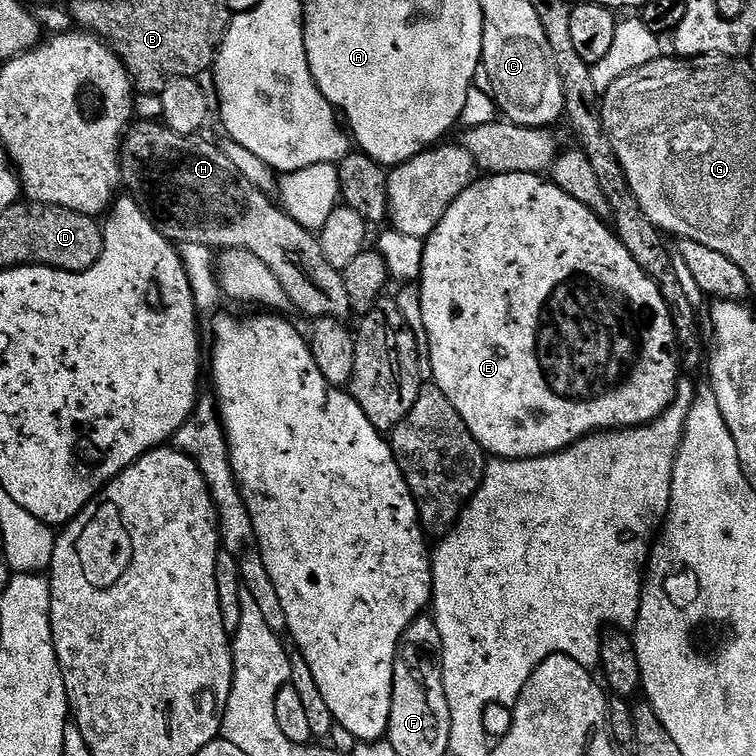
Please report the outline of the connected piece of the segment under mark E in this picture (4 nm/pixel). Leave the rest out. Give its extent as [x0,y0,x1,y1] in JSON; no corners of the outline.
[418,172,682,460]

